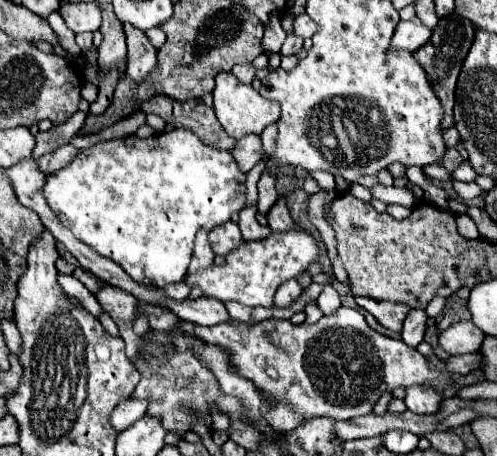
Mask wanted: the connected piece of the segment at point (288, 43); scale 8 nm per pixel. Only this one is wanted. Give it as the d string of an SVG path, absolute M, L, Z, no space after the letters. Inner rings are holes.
M288 35L281 47L280 54L282 56L297 55L303 48L303 42L303 39L297 37L297 35ZM283 49L285 49L285 51L283 51Z

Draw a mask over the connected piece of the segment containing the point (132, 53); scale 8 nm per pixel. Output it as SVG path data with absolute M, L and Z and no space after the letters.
M123 23L123 31L127 37L127 75L135 83L143 83L157 69L157 49L149 43L143 31L133 27L131 23Z

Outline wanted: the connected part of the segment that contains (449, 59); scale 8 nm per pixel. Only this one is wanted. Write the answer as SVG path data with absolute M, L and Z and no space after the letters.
M451 13L451 15L439 19L437 27L433 29L431 39L429 39L421 49L417 49L417 51L413 53L415 59L425 67L429 79L433 81L433 89L437 91L437 95L439 95L439 99L441 99L441 103L443 103L445 117L443 117L443 123L441 123L441 131L445 131L445 129L449 129L449 127L455 125L455 121L453 121L455 83L457 83L459 71L461 71L461 65L463 65L463 57L465 57L465 53L467 53L469 47L471 47L473 31L475 31L475 25L469 23L469 19L461 19L461 15Z

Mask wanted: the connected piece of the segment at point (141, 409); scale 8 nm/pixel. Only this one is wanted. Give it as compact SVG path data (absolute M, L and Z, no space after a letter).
M127 399L127 401L119 403L115 407L115 411L111 413L113 427L117 427L117 431L123 431L123 429L131 427L139 417L145 415L147 407L149 407L147 399Z

